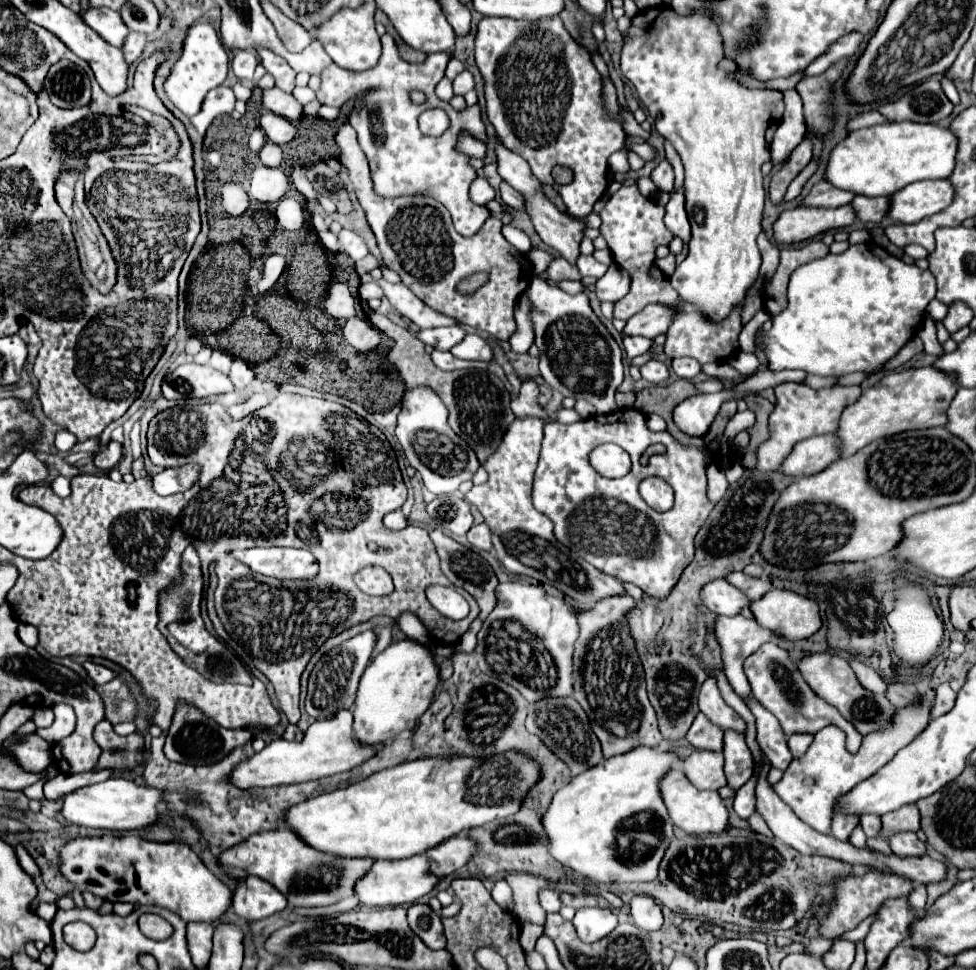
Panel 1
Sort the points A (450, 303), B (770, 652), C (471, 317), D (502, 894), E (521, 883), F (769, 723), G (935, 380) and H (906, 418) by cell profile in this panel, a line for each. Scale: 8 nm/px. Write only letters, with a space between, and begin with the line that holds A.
A C
B
D
E
F
G H

